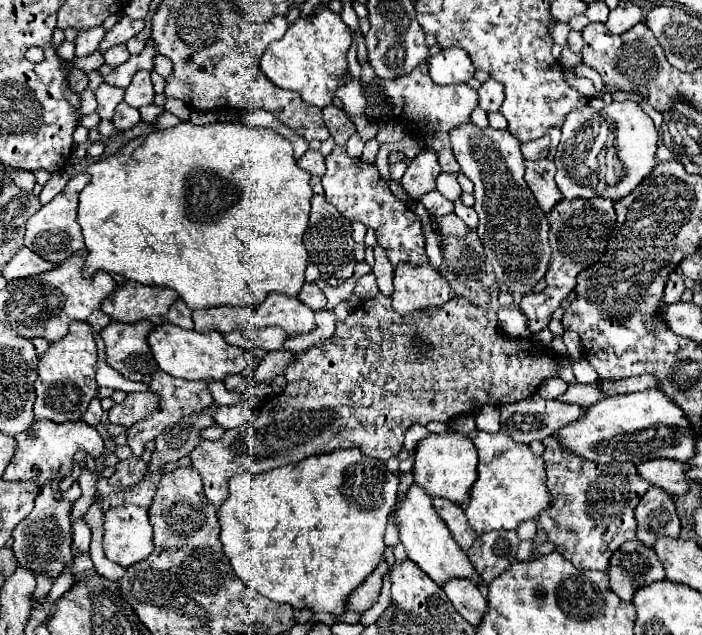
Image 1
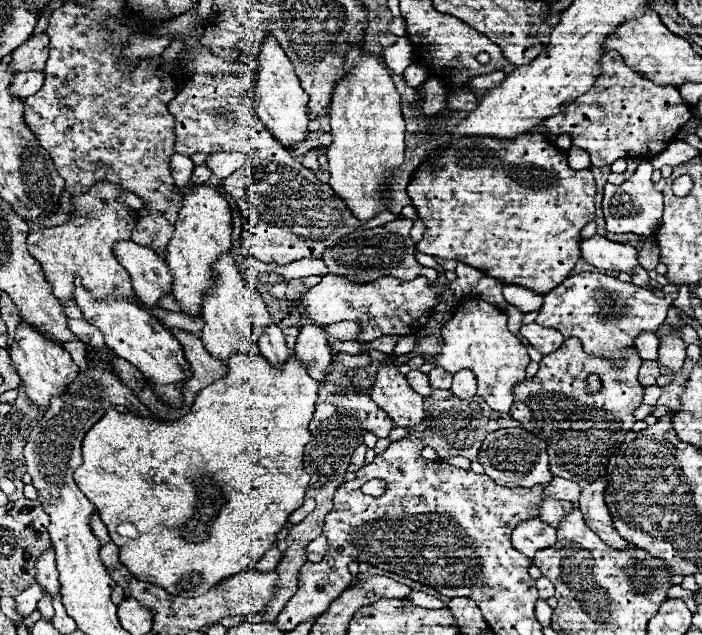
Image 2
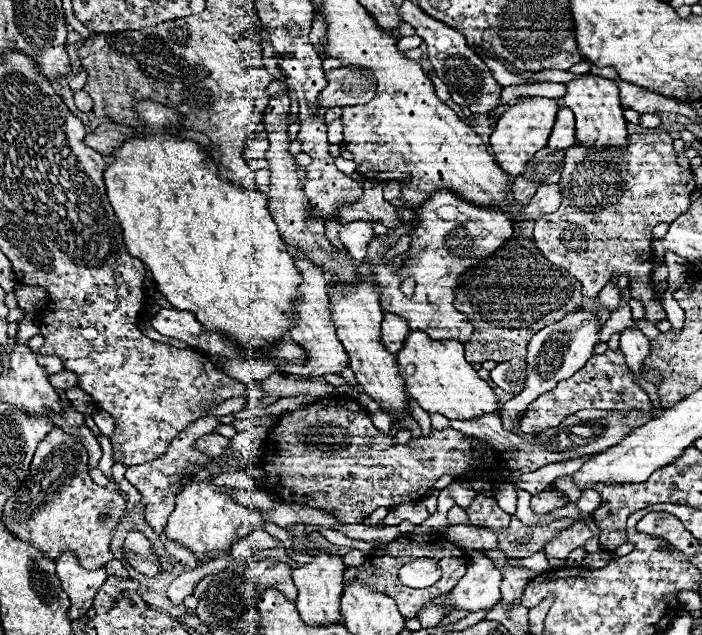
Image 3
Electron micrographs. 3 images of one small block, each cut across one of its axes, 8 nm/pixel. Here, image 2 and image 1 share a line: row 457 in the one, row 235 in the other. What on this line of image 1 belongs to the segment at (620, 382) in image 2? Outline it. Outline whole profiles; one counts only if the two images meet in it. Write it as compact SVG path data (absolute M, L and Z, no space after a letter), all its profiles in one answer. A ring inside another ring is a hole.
M564 198L548 212L548 220L550 220L552 258L548 264L548 272L544 276L546 288L540 294L524 296L520 302L522 312L528 316L532 334L546 328L546 322L552 318L554 310L558 310L562 302L570 296L570 292L576 288L578 274L602 258L602 254L608 248L608 240L616 228L616 210L614 202L604 198L590 198L590 200Z

